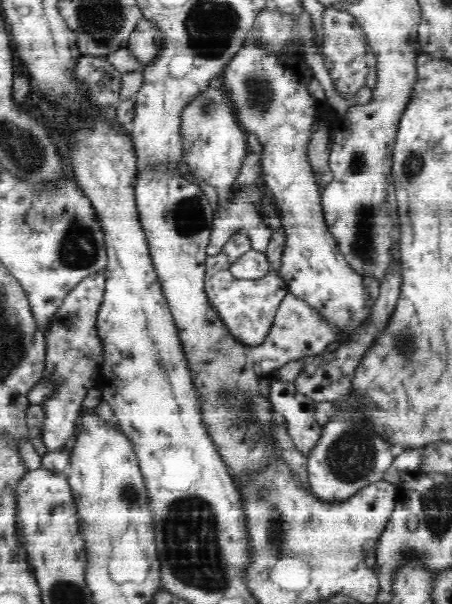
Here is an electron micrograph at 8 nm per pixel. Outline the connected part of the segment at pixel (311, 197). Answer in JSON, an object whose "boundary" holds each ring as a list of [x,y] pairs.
{"boundary":[[[248,39],[246,45],[242,47],[242,50],[238,51],[238,53],[230,60],[229,65],[225,67],[225,70],[219,78],[219,82],[222,82],[224,90],[228,93],[230,102],[233,103],[234,111],[237,112],[237,118],[240,120],[240,126],[245,128],[248,134],[257,135],[263,148],[263,152],[260,153],[263,173],[262,180],[268,193],[270,193],[270,196],[273,199],[278,215],[281,218],[281,227],[284,228],[284,235],[286,236],[286,241],[284,241],[284,253],[282,253],[281,257],[280,274],[285,281],[288,281],[288,287],[290,287],[289,294],[294,295],[296,298],[302,298],[311,309],[314,309],[316,313],[320,314],[330,325],[336,325],[336,327],[338,327],[338,332],[336,333],[339,334],[338,343],[344,346],[346,342],[352,341],[352,339],[356,337],[360,332],[360,327],[362,325],[368,325],[368,319],[372,317],[374,301],[370,299],[370,293],[366,293],[366,289],[364,289],[366,285],[364,285],[362,275],[359,272],[354,271],[354,268],[346,262],[345,255],[342,255],[342,252],[338,249],[337,240],[334,239],[334,236],[330,233],[329,227],[326,225],[325,215],[321,204],[321,191],[318,184],[314,182],[314,174],[311,173],[314,168],[310,165],[307,158],[311,127],[316,119],[315,117],[318,112],[318,107],[320,107],[320,104],[326,99],[324,88],[320,82],[316,80],[314,72],[308,69],[303,56],[300,56],[299,54],[287,55],[285,51],[265,51],[264,48],[260,48],[256,42],[250,39]]]}

